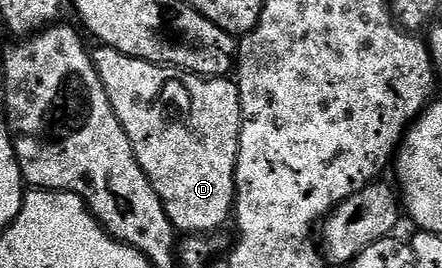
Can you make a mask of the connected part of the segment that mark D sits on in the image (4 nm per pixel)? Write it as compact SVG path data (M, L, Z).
M102 44L94 47L93 57L97 72L101 76L101 84L105 84L105 92L109 96L109 104L113 108L117 120L121 120L121 128L125 128L125 136L129 136L129 144L133 144L133 152L135 153L137 164L141 164L145 176L149 180L149 184L153 184L153 188L163 202L165 212L175 226L176 231L182 232L187 236L192 234L206 234L211 236L219 232L215 230L221 229L226 222L228 225L235 205L235 165L237 164L239 137L241 136L241 124L243 123L241 96L239 95L238 85L227 76L221 78L204 78L201 74L191 74L187 70L180 70L178 66L159 66L149 60L130 58Z

